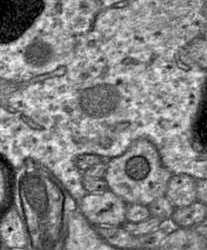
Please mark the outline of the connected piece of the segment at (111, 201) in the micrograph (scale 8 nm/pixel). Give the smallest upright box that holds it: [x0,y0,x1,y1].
[78,189,127,226]

